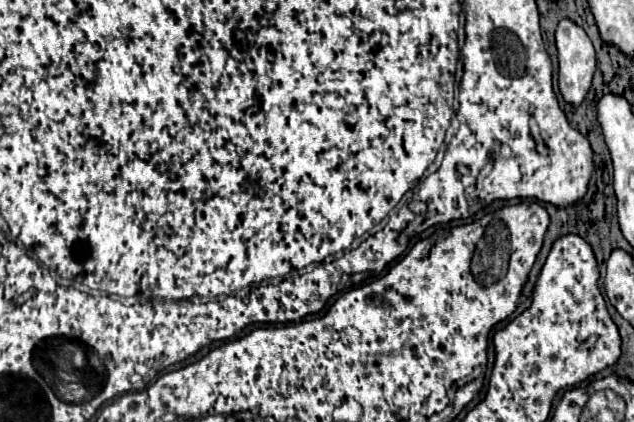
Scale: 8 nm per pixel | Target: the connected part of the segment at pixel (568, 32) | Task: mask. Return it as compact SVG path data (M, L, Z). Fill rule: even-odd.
M561 19L555 29L559 51L559 89L567 103L581 105L595 73L595 49L587 33L571 19Z

